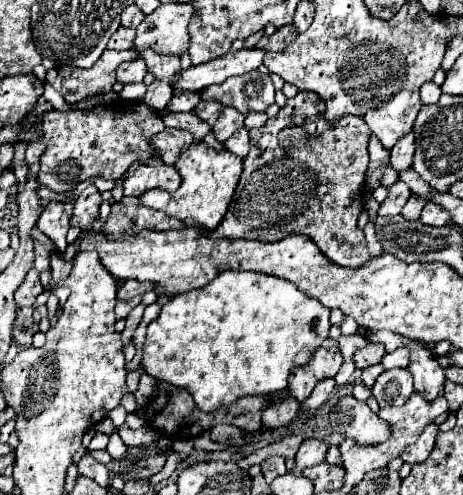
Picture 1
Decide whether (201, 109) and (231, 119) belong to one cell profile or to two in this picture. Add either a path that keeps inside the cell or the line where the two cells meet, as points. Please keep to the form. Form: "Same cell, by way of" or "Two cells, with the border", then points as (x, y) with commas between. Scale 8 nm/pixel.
Two cells, with the border (212, 127), (216, 123), (216, 120), (218, 119), (220, 110), (222, 109), (222, 105)

